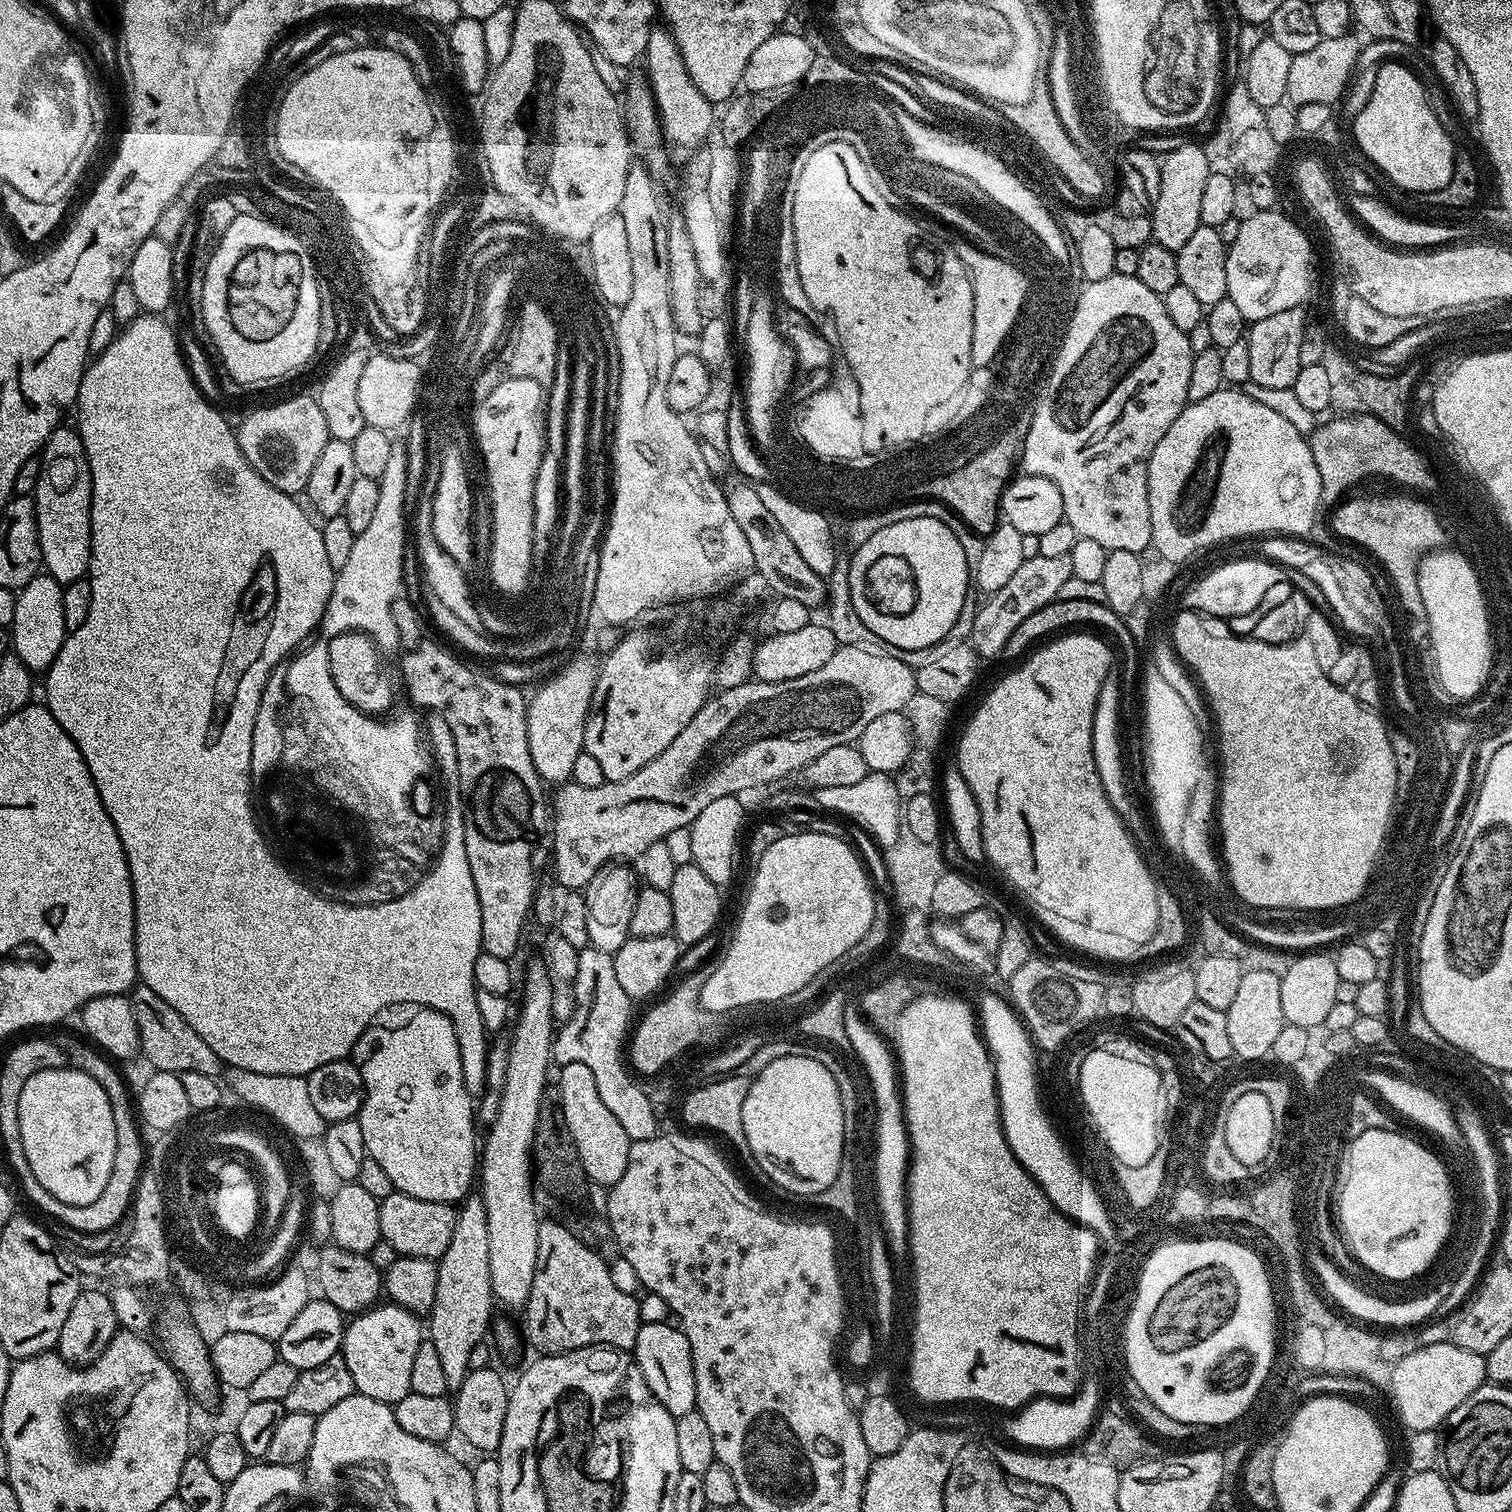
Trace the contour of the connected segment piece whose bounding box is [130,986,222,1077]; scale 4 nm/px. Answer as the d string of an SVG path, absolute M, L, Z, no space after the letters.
M143 986L133 987L130 999L134 1010L134 1022L140 1035L140 1052L153 1064L151 1067L155 1071L179 1074L198 1070L198 1074L210 1074L215 1077L221 1075L222 1062L218 1054L214 1054L214 1050L210 1050L206 1042L202 1042L194 1026L190 1026L190 1022L186 1022L186 1018L182 1018L182 1014L178 1014L174 1006L162 1002L162 998L154 994L154 990Z

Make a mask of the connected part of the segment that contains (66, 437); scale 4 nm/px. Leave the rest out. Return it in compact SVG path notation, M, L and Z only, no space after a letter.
M61 426L50 434L44 443L40 457L40 477L36 483L36 521L40 539L40 559L47 575L53 576L60 585L85 579L88 564L92 561L92 475L86 458L86 450L75 427Z

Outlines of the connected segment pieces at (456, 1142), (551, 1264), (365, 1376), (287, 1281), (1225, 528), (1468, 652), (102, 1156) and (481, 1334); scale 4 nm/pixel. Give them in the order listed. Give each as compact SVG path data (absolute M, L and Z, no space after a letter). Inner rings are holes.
M420 1008L413 1012L416 1013L405 1024L400 1024L397 1028L379 1028L379 1026L367 1028L352 1048L350 1059L362 1074L362 1082L364 1083L364 1104L358 1113L358 1119L362 1126L364 1151L367 1159L378 1162L378 1166L382 1166L382 1170L386 1170L386 1175L389 1176L395 1191L405 1192L414 1198L422 1198L430 1202L455 1205L469 1195L470 1189L468 1187L471 1184L473 1187L474 1177L478 1172L478 1136L476 1140L478 1120L474 1115L474 1100L473 1097L468 1095L468 1091L464 1085L462 1054L458 1050L458 1038L456 1037L454 1026L450 1022L450 1018L446 1018L446 1014L435 1012L432 1008Z
M545 1219L538 1230L538 1262L534 1266L534 1286L530 1286L528 1302L523 1309L523 1331L526 1340L540 1354L572 1352L576 1348L607 1346L621 1350L636 1347L636 1335L640 1329L640 1305L637 1297L623 1292L612 1277L609 1261L603 1260L583 1239L579 1240L564 1224Z
M380 1302L347 1321L342 1355L359 1395L393 1406L408 1396L412 1391L410 1370L414 1366L414 1354L418 1354L418 1346L422 1343L420 1320L417 1313L407 1312L400 1304Z
M288 1268L273 1284L261 1283L259 1286L248 1286L245 1292L232 1294L224 1306L224 1318L229 1332L242 1334L259 1334L273 1342L279 1341L282 1334L286 1334L286 1326L298 1318L298 1310L306 1306L310 1299L308 1293L310 1276L300 1268ZM256 1287L256 1288L254 1288ZM261 1287L261 1288L258 1288Z
M1221 386L1210 398L1202 398L1189 403L1188 407L1174 418L1170 430L1154 446L1154 454L1148 457L1148 497L1150 498L1150 526L1152 527L1151 547L1162 554L1162 558L1170 558L1183 562L1191 558L1195 552L1203 548L1212 548L1223 540L1236 540L1239 536L1245 538L1260 538L1265 534L1275 534L1277 537L1304 538L1304 535L1316 524L1316 511L1321 511L1320 495L1322 494L1322 478L1318 478L1318 466L1314 466L1314 454L1308 445L1305 433L1300 433L1286 417L1275 412L1268 404L1247 396L1244 390L1232 386Z
M1460 550L1430 551L1419 559L1416 574L1418 603L1420 602L1422 616L1428 622L1428 633L1436 643L1436 656L1440 656L1440 676L1442 683L1448 684L1448 693L1456 692L1456 696L1468 696L1468 692L1481 692L1489 683L1484 670L1491 668L1488 661L1488 645L1492 642L1484 628L1484 607L1480 604L1480 588L1476 588L1476 569L1471 560Z
M61 1066L47 1068L31 1076L26 1086L22 1086L18 1098L18 1126L22 1134L22 1150L26 1154L26 1162L30 1162L30 1170L34 1170L34 1178L50 1186L52 1194L66 1198L68 1201L84 1202L91 1195L96 1196L96 1191L104 1185L104 1160L110 1160L110 1152L112 1152L112 1119L114 1119L114 1110L110 1106L110 1098L106 1098L106 1090L102 1090L102 1086L98 1086L98 1082L90 1078L90 1074L71 1066Z
M472 1194L467 1197L459 1205L456 1213L456 1225L454 1226L454 1238L450 1238L450 1246L446 1246L446 1254L442 1254L437 1263L436 1269L438 1270L438 1286L434 1294L434 1306L430 1313L430 1319L427 1321L426 1328L432 1331L430 1336L430 1343L434 1346L434 1350L438 1350L438 1359L442 1362L442 1370L446 1373L446 1382L449 1389L455 1390L460 1387L460 1383L468 1377L470 1371L470 1350L474 1350L474 1346L485 1343L486 1337L490 1332L490 1325L493 1323L494 1315L492 1316L492 1304L494 1305L494 1297L492 1294L492 1283L490 1282L490 1234L486 1234L486 1206L484 1201L480 1199L479 1195Z

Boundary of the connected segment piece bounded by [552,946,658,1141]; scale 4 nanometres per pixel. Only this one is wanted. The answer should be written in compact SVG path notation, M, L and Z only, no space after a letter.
M589 946L579 949L575 956L576 1005L572 1008L572 1017L561 1028L559 1025L555 1033L552 1041L553 1061L560 1066L582 1062L582 1066L590 1069L603 1104L610 1114L614 1114L614 1118L618 1118L618 1122L622 1122L622 1130L626 1130L629 1140L645 1140L657 1135L658 1119L654 1116L649 1093L632 1081L633 1073L626 1063L626 1037L633 1023L634 1002L618 982L613 953Z

